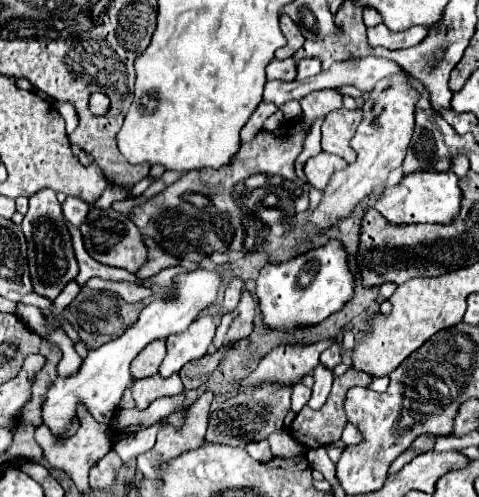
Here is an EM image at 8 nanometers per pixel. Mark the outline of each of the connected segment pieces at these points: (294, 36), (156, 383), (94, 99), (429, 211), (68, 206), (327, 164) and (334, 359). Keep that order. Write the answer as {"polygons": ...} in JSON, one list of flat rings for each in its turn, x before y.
{"polygons":[[[287,14,279,16,279,26,281,26,283,36,287,38,287,44,275,52,275,58,283,60,283,58,291,58,303,46,305,38,301,36,301,30,297,28,297,24]],[[177,374,169,376,169,378,161,378,161,376,149,376,149,378,141,378,133,382,133,400,135,400,135,408,143,410,147,408,153,400,161,398,161,396,177,396,183,392,183,384,181,378]],[[93,94,89,98,89,108,95,114,103,114,105,110,109,110,109,96,105,96,105,94]],[[411,172,391,188,385,188,383,196,375,202,375,210,393,224,445,224,451,222,461,208,459,178,453,172]],[[67,198,63,202,63,214,75,226,79,226,85,220,87,212,89,212,89,206,81,198]],[[319,152,317,156,309,158,303,172,307,176,307,182,317,188,317,190,323,190,325,184,329,182,331,174,337,172,337,170,343,170,347,166,345,160,333,156,333,154,325,154,325,152]],[[331,344,329,350,321,352,321,364,325,364,329,370,333,370,337,364,341,362,341,354,339,354,339,344]]]}

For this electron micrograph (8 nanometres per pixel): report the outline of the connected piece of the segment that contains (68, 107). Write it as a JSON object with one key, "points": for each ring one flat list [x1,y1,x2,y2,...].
{"points":[[55,102,55,108,61,112,63,120,67,122,67,132,71,134,77,128,77,112,75,112,73,104,69,104,69,102]]}

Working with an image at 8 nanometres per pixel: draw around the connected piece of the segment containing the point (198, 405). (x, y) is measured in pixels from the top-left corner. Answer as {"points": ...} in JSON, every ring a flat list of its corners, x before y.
{"points":[[205,390,197,400,189,404,185,412,185,422,181,428,175,428,171,424,165,424,159,428,155,446,149,452,137,456,137,468,145,478,155,480,155,470,153,470,155,464,177,458,183,452,189,452,201,446,207,430,211,400,213,400,213,392]]}

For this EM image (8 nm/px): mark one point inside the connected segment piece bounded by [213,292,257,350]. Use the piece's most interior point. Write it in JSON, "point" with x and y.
{"point":[236,325]}

